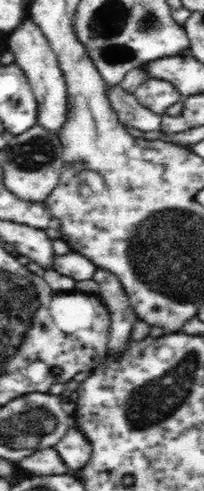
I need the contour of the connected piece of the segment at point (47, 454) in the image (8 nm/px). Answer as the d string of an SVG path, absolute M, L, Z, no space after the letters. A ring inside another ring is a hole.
M46 448L35 451L18 461L17 467L21 475L56 475L68 472L68 466L60 458L60 454L54 448Z

